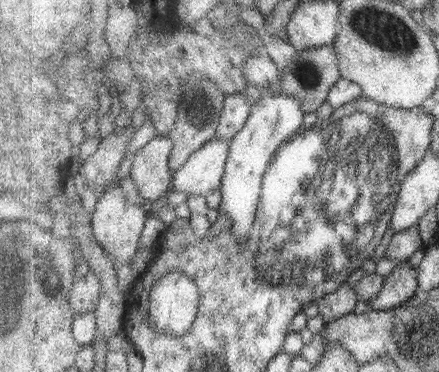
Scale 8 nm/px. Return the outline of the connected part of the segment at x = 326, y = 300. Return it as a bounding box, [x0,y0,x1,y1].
[318,283,358,323]

